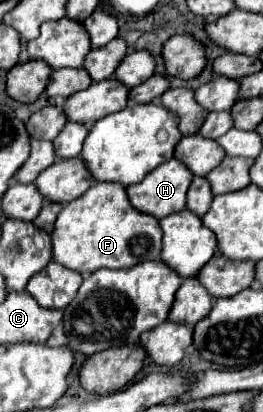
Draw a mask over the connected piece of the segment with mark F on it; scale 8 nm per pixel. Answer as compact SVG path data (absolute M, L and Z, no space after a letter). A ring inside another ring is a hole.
M94 183L82 197L62 207L50 237L52 259L76 273L82 273L82 277L88 277L104 267L130 269L142 261L158 261L162 229L156 217L144 215L128 203L128 195L122 185Z

